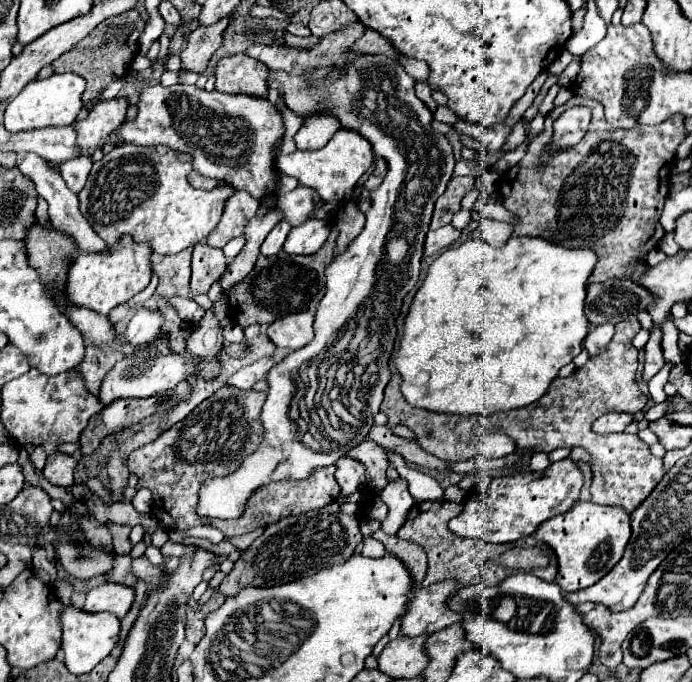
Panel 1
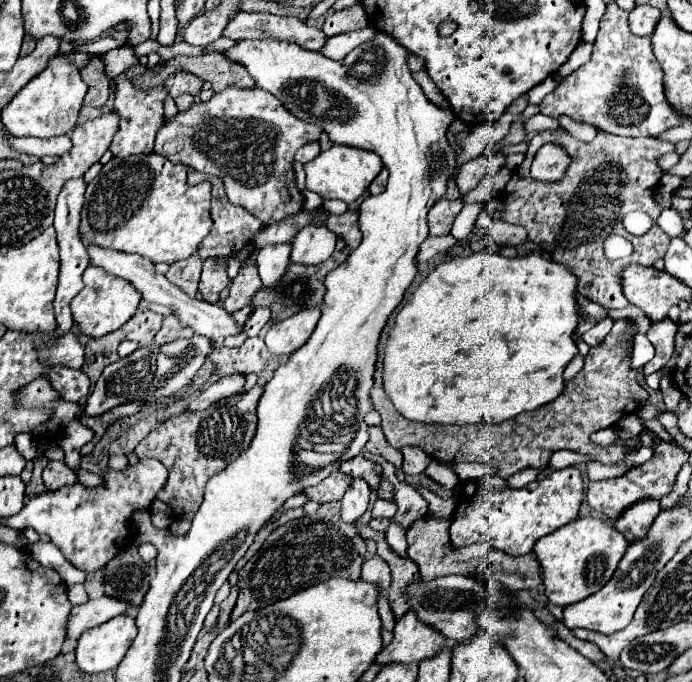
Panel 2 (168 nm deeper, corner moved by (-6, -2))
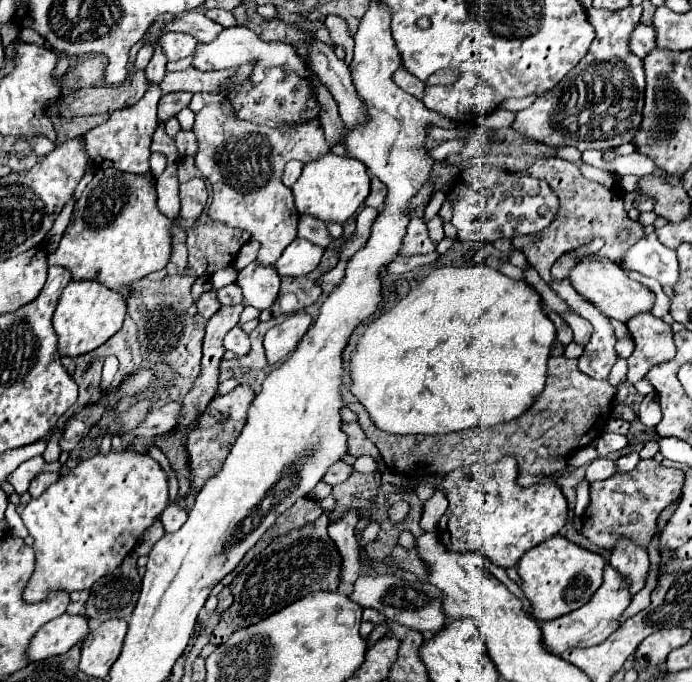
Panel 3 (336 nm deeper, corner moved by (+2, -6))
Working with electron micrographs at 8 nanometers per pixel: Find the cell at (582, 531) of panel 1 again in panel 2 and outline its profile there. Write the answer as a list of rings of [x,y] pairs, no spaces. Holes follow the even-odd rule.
[[[597,517],[575,519],[575,523],[567,523],[567,527],[561,527],[555,531],[555,535],[545,535],[539,539],[539,543],[533,547],[533,553],[537,555],[543,571],[543,585],[549,603],[567,607],[599,591],[613,577],[627,547],[627,539],[623,539],[615,527]]]

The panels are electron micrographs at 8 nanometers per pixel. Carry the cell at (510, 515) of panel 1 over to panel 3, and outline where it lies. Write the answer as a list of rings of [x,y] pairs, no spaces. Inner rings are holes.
[[[503,455],[493,465],[475,463],[475,465],[467,465],[451,471],[437,487],[445,493],[449,501],[449,507],[437,525],[437,533],[441,535],[443,545],[449,551],[461,551],[461,553],[467,549],[477,549],[493,565],[509,569],[517,565],[523,553],[557,535],[561,527],[567,523],[567,501],[561,489],[555,483],[537,483],[531,487],[521,487],[515,483],[515,479],[517,479],[517,463],[511,455]]]

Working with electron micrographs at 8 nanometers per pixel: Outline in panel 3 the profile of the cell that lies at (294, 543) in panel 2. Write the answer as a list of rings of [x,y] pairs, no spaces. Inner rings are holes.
[[[325,511],[315,523],[275,539],[267,547],[267,551],[263,551],[257,559],[253,559],[241,571],[241,575],[233,579],[231,591],[235,595],[235,601],[223,613],[217,629],[213,631],[211,637],[213,645],[221,645],[231,637],[231,633],[259,623],[261,619],[273,615],[271,611],[279,611],[303,599],[309,593],[335,591],[339,587],[341,561],[335,543],[327,535],[327,521],[329,521],[329,511]]]

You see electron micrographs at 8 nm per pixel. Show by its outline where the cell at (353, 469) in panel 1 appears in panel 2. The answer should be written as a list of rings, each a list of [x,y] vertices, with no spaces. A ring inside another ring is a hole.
[[[353,479],[351,487],[341,499],[341,519],[347,523],[355,523],[367,511],[369,495],[371,487],[365,483],[365,479]]]

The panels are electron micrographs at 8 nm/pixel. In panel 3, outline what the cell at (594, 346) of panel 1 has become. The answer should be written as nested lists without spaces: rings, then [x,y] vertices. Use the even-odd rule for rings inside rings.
[[[565,311],[561,317],[563,317],[563,319],[569,323],[569,327],[573,329],[573,333],[575,333],[575,341],[577,341],[577,343],[585,345],[585,343],[591,339],[591,335],[593,335],[593,327],[591,327],[591,323],[589,323],[587,319],[583,319],[579,313]]]

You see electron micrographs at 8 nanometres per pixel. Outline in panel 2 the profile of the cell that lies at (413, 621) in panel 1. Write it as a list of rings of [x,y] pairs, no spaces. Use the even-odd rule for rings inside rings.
[[[407,611],[395,625],[393,641],[383,647],[377,655],[379,665],[387,663],[411,663],[433,657],[441,651],[447,637],[439,635],[435,627],[427,627],[427,623],[419,623],[415,619],[415,611]]]

